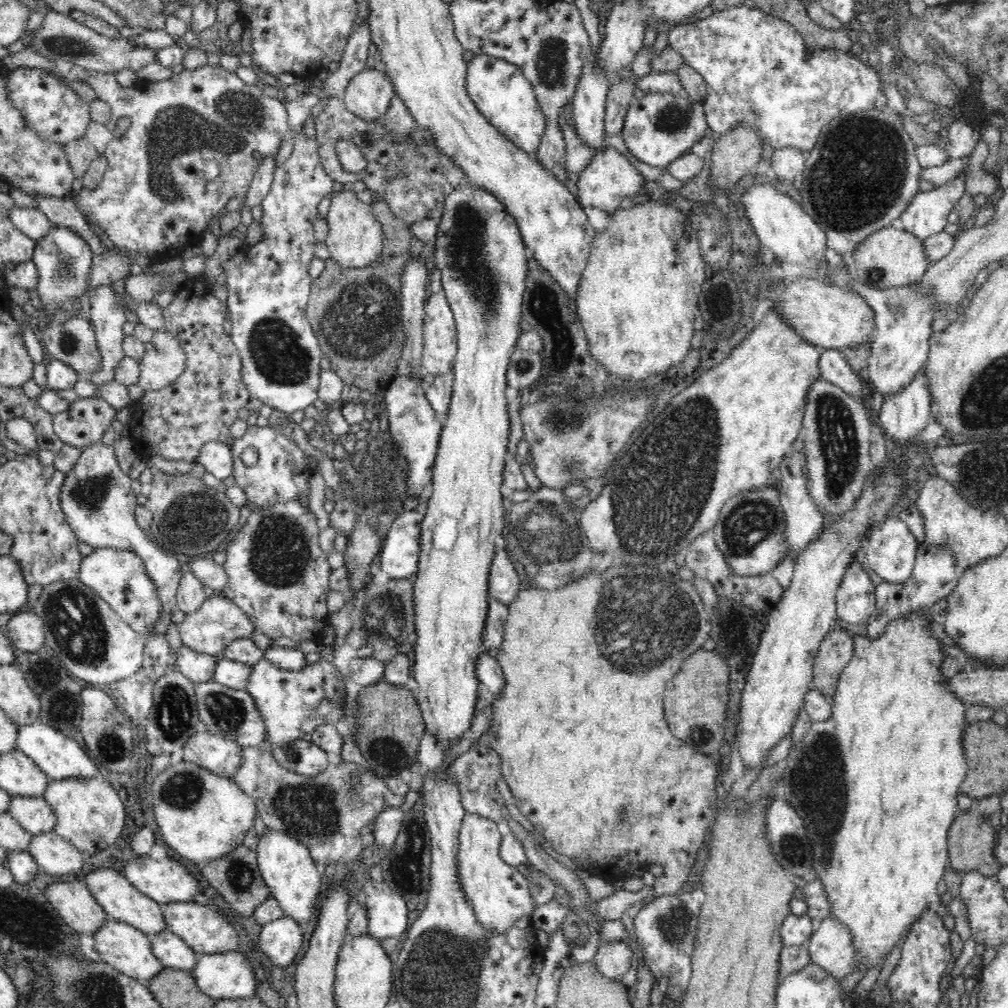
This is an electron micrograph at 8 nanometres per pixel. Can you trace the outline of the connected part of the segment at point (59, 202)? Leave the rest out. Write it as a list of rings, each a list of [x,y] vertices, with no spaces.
[[[34,194],[32,197],[36,199],[36,208],[40,209],[53,225],[69,228],[79,234],[90,245],[93,254],[106,252],[106,246],[72,201],[64,197],[56,198],[41,194]]]

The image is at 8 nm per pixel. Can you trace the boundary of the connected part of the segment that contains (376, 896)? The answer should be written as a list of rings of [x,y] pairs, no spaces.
[[[366,880],[362,884],[368,909],[368,935],[376,939],[398,939],[408,928],[407,902],[384,881]]]

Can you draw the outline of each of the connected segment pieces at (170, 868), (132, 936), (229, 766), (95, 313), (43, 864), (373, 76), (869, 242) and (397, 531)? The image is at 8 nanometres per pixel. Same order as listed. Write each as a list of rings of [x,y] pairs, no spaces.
[[[142,854],[136,859],[128,860],[123,866],[122,873],[138,891],[161,904],[168,902],[190,903],[194,896],[198,896],[198,894],[203,892],[202,887],[198,884],[198,880],[188,872],[186,866],[176,862],[176,857],[174,856],[163,860],[156,860],[146,854]]]
[[[110,918],[92,935],[94,950],[100,954],[102,961],[112,965],[121,974],[130,976],[138,982],[150,982],[165,968],[160,960],[156,959],[156,955],[152,953],[152,943],[150,943],[149,936],[136,929],[136,927]]]
[[[210,731],[193,734],[183,746],[184,761],[195,762],[209,772],[233,777],[241,766],[243,746]]]
[[[103,285],[96,289],[88,289],[86,294],[81,297],[79,311],[90,319],[94,325],[95,337],[99,351],[101,352],[100,364],[95,368],[95,371],[89,376],[89,379],[95,384],[106,384],[106,382],[114,381],[114,374],[118,364],[124,360],[124,349],[122,349],[122,338],[124,338],[124,322],[129,311],[122,308],[122,304],[116,301],[115,291],[110,285]]]
[[[53,830],[34,834],[27,850],[44,872],[52,875],[80,875],[84,868],[82,853],[70,841],[62,838]]]
[[[367,68],[350,80],[343,101],[350,112],[371,121],[386,114],[395,95],[392,80],[384,72]]]
[[[892,224],[876,230],[856,246],[853,258],[857,278],[866,286],[878,290],[900,288],[918,283],[928,270],[928,257],[924,253],[923,239]]]
[[[415,509],[398,511],[380,552],[380,568],[390,579],[408,578],[418,572],[424,518]]]

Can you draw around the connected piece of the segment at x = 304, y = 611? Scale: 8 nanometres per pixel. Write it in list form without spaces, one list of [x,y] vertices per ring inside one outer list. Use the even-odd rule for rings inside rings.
[[[298,501],[253,509],[248,521],[237,532],[229,544],[227,560],[223,565],[228,575],[228,588],[221,595],[235,602],[252,620],[255,628],[271,639],[291,638],[297,643],[322,641],[324,628],[329,624],[327,608],[328,593],[331,591],[329,576],[332,568],[319,544],[320,530],[316,516]]]

